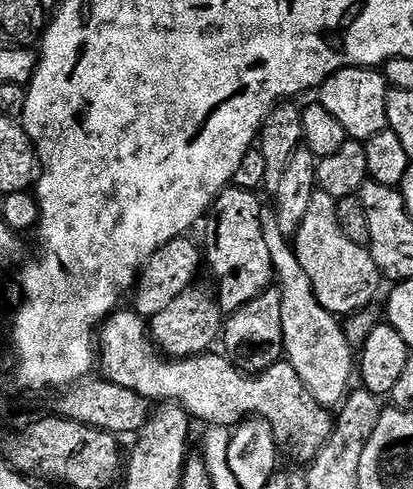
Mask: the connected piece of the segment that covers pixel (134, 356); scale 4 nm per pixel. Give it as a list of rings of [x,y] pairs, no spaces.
[[[119,309],[105,322],[99,333],[99,365],[105,368],[104,376],[116,386],[125,387],[139,394],[151,403],[175,403],[186,412],[192,420],[206,421],[209,427],[236,427],[246,419],[256,415],[269,422],[273,429],[274,439],[282,450],[285,449],[297,461],[312,462],[317,453],[333,434],[334,418],[324,406],[318,404],[303,383],[295,369],[287,359],[274,363],[273,366],[254,380],[252,376],[241,373],[233,366],[228,356],[217,354],[217,351],[203,353],[197,357],[166,359],[158,349],[146,320],[131,309]]]

